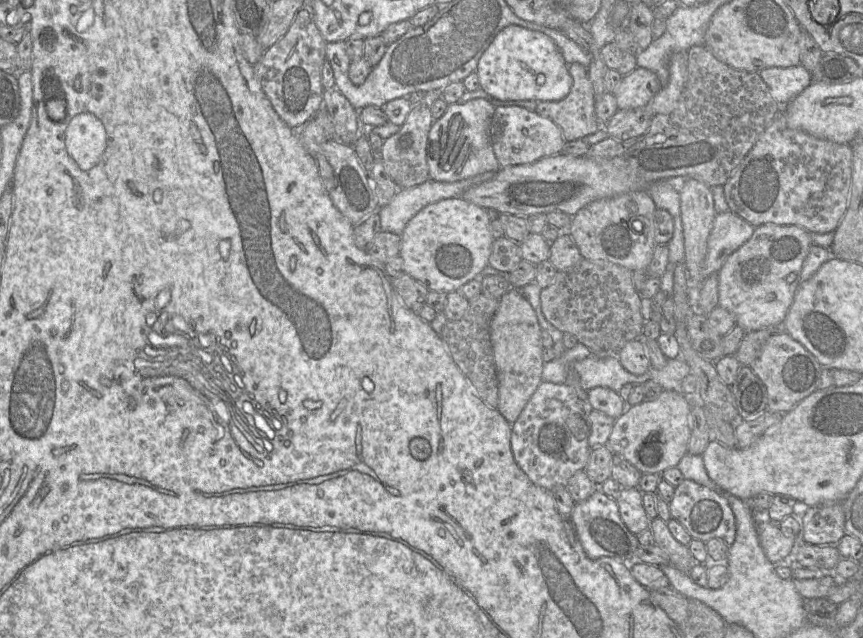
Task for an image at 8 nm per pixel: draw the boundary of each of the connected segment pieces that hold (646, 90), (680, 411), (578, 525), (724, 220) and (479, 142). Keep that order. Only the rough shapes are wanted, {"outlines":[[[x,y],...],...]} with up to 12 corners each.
{"outlines":[[[641,67],[614,91],[619,110],[645,107],[661,89]],[[690,398],[624,402],[606,446],[642,474],[688,453]],[[598,487],[569,516],[591,558],[637,561],[637,536]],[[730,210],[716,214],[705,277],[751,238],[755,227]],[[483,98],[449,104],[428,135],[429,178],[501,167]]]}

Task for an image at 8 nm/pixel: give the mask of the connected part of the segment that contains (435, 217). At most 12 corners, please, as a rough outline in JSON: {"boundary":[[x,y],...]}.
{"boundary":[[423,207],[401,234],[403,271],[449,293],[486,266],[486,209]]}

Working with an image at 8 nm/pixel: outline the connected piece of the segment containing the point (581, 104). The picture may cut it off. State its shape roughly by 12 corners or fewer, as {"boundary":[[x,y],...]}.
{"boundary":[[568,65],[573,79],[560,101],[536,101],[567,142],[603,125],[595,114],[588,68]]}

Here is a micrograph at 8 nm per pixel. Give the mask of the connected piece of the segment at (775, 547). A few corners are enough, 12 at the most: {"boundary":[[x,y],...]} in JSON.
{"boundary":[[756,524],[760,545],[771,563],[786,557],[796,535],[778,524]]}

